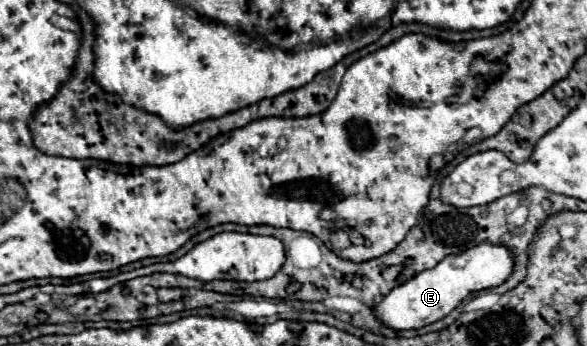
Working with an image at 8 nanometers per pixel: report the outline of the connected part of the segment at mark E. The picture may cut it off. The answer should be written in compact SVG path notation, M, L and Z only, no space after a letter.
M483 242L461 254L451 254L443 258L435 268L423 270L411 280L395 286L379 304L373 306L373 314L383 326L393 330L423 328L447 316L471 292L503 284L509 278L511 270L513 270L513 254L509 252L509 248Z

